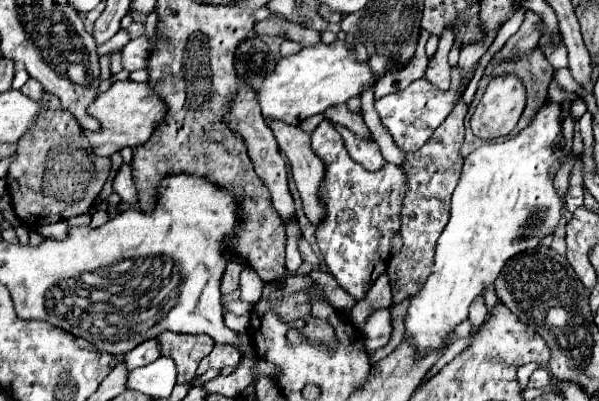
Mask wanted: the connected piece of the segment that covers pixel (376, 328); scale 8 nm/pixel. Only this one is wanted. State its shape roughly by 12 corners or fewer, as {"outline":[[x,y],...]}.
{"outline":[[389,308],[373,310],[361,332],[367,352],[393,332]]}

